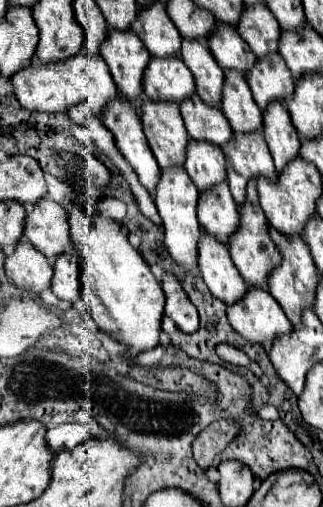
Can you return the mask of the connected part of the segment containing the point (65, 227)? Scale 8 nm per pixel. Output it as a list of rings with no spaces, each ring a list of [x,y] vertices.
[[[48,198],[28,210],[24,238],[28,238],[28,242],[46,258],[56,258],[74,248],[74,242],[70,240],[68,216],[60,204]]]

